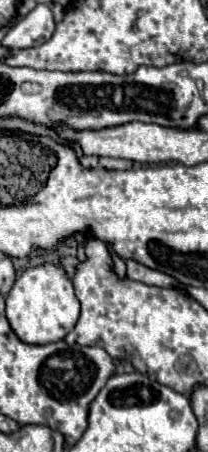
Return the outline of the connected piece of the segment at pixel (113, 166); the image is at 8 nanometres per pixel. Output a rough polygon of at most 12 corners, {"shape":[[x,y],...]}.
{"shape":[[99,158],[107,170],[131,170],[133,162],[125,158]]}

